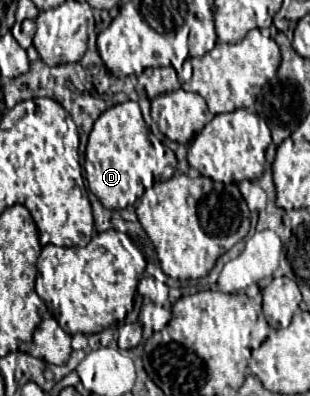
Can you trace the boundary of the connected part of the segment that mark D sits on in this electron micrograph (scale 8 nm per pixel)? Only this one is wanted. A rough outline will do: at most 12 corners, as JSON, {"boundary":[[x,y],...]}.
{"boundary":[[136,101],[96,119],[84,169],[104,207],[166,181],[174,152]]}

